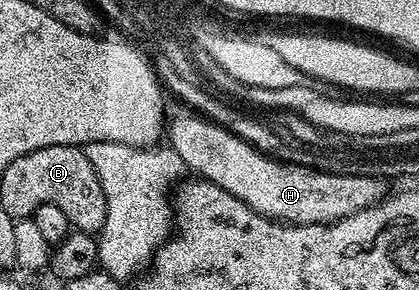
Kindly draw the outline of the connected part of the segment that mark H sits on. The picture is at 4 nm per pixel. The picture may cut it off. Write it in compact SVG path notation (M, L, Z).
M201 115L193 117L177 117L168 122L167 145L183 159L186 170L196 175L202 181L210 181L223 191L235 195L235 199L243 199L247 207L265 217L272 217L275 221L283 221L291 225L327 225L347 215L357 213L360 209L366 209L376 205L386 196L386 182L379 177L352 177L349 173L330 173L317 167L286 163L281 159L274 159L270 154L261 152L256 145L251 145L229 132L224 125L216 121L206 119Z

